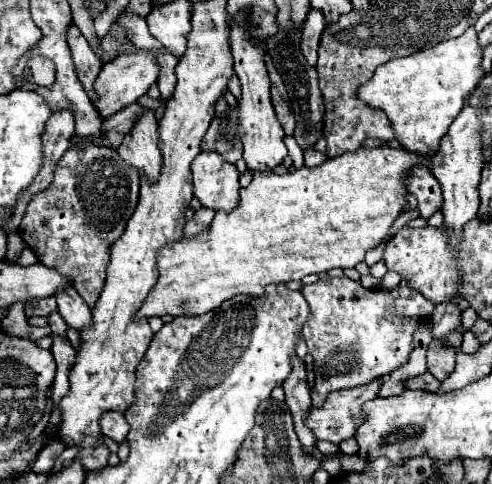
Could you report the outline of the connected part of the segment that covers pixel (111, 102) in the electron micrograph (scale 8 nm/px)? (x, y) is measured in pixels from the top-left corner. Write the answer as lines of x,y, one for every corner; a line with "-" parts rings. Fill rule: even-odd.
137,49
135,53
123,53
117,55
117,59
105,63
101,67
101,73
97,77
97,93
101,95
101,117
107,119
115,115
119,109
125,109
129,103
135,103
141,95
149,91
149,87
159,77
159,63
157,63
157,51
145,51

